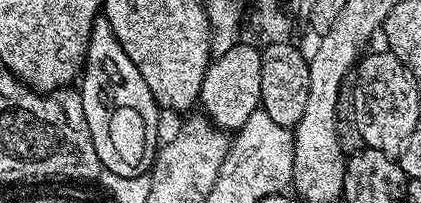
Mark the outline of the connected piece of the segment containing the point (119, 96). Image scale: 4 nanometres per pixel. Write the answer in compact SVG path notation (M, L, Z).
M104 16L97 18L92 25L78 89L82 112L86 112L86 124L90 124L90 136L94 136L94 148L98 151L101 167L107 173L118 176L145 177L156 161L161 141L162 110L150 88L146 88L146 80L142 80L142 72L138 72L138 64L126 56L126 48L122 48L114 28Z

